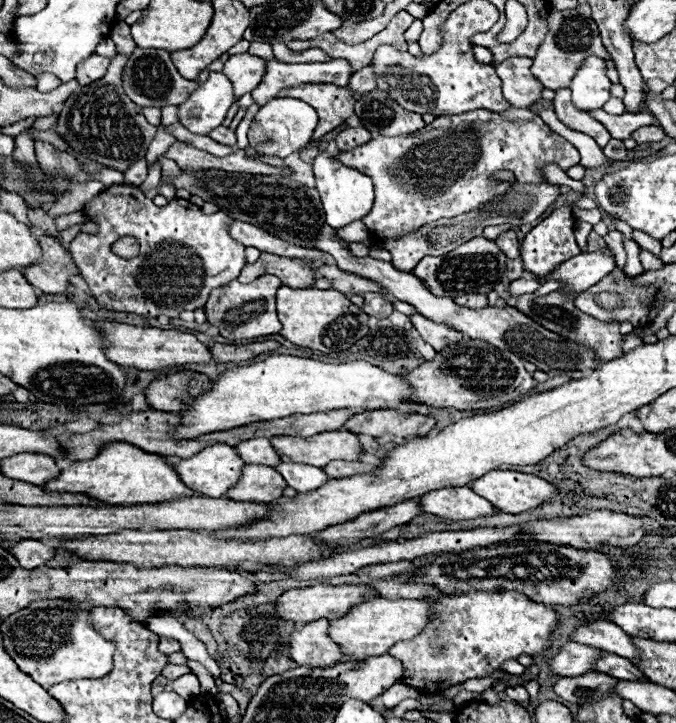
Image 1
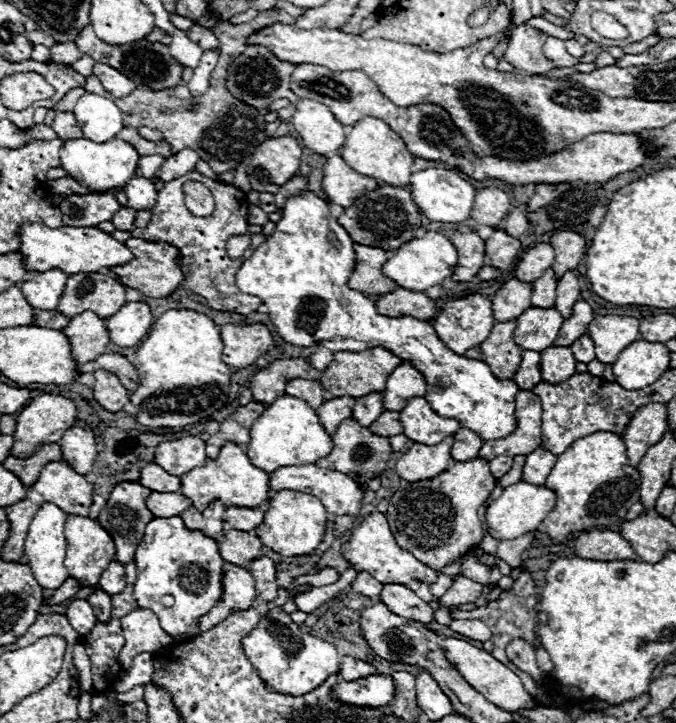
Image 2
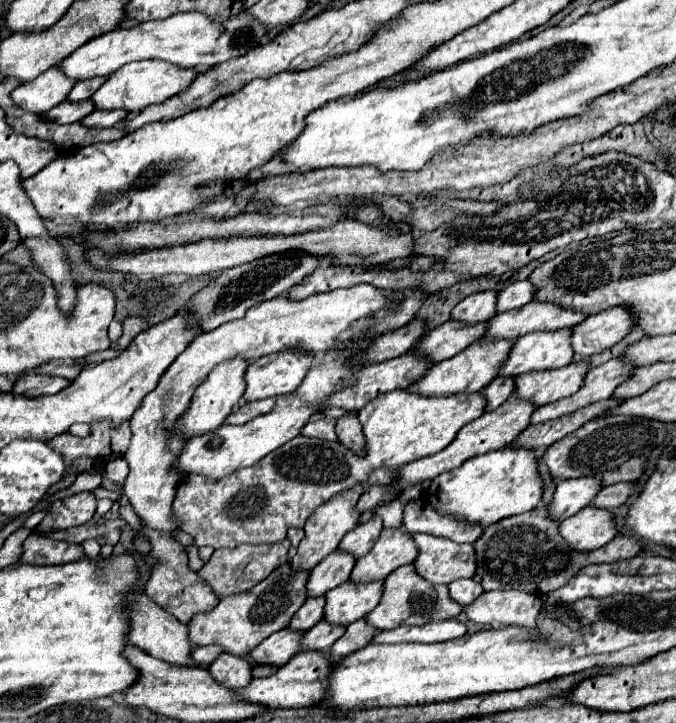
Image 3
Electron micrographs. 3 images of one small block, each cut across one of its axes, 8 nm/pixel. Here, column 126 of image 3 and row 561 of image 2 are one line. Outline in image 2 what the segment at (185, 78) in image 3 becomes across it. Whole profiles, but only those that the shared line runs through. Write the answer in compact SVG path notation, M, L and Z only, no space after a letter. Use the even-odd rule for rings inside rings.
M68 516L66 522L66 546L68 546L68 554L64 560L64 566L68 570L68 574L76 580L82 582L82 586L96 586L100 574L108 568L108 564L114 560L116 548L114 542L110 538L110 534L96 522L90 518L80 518L80 516Z

